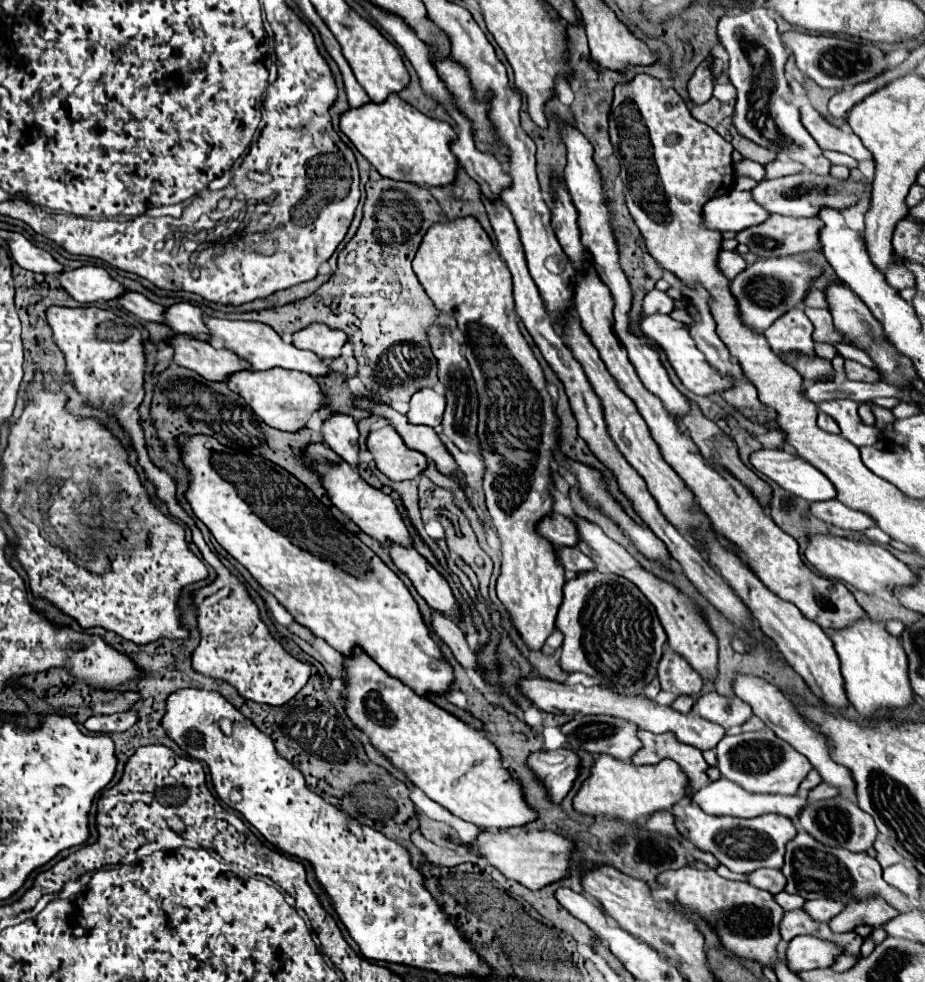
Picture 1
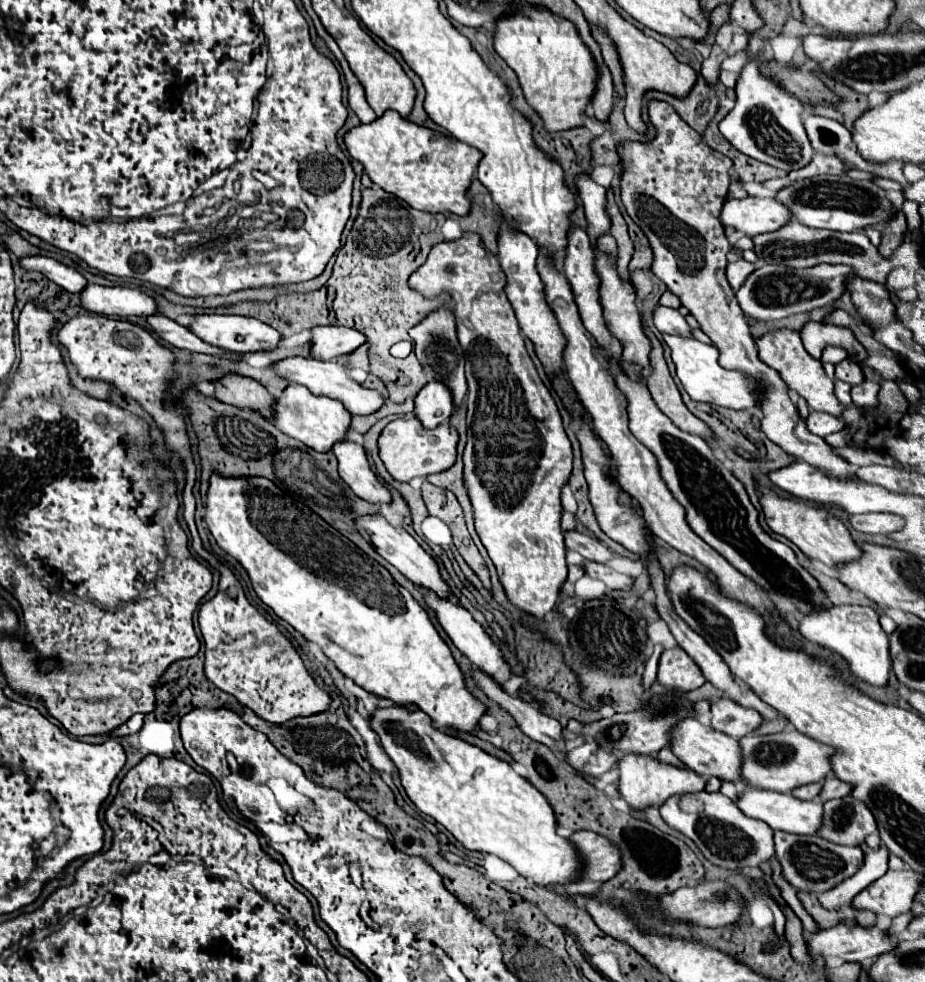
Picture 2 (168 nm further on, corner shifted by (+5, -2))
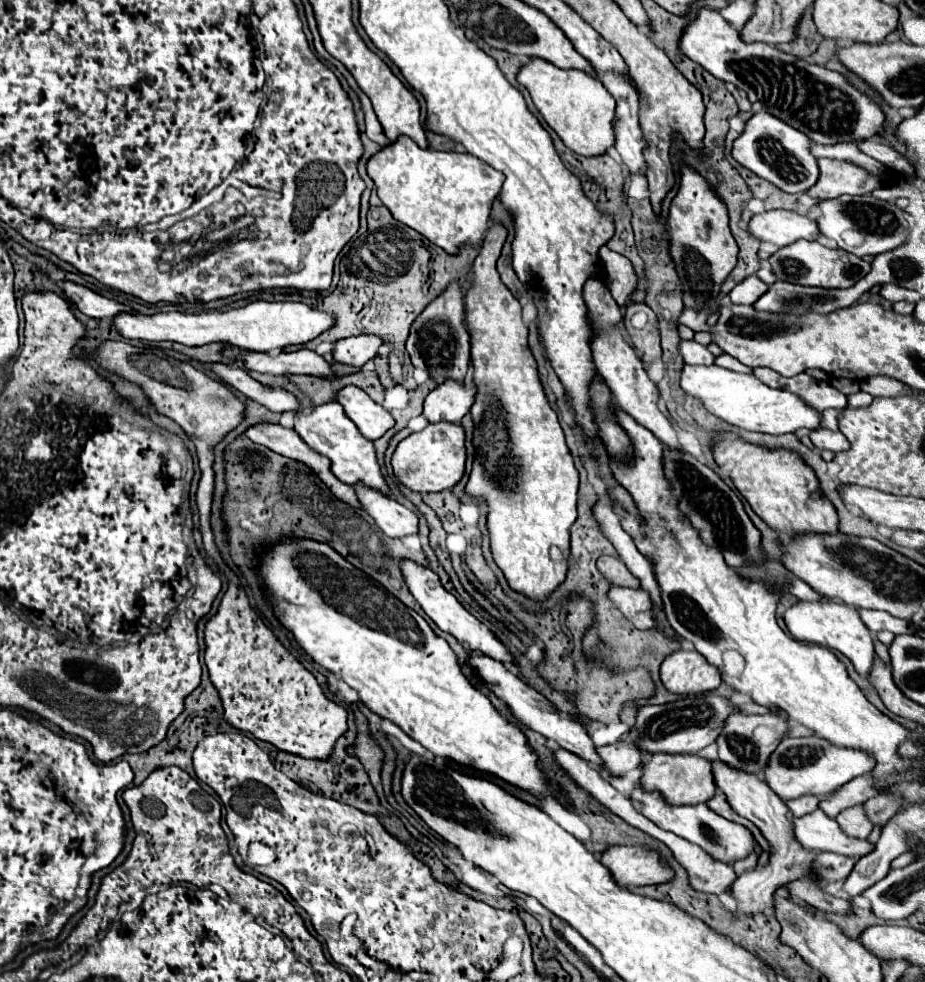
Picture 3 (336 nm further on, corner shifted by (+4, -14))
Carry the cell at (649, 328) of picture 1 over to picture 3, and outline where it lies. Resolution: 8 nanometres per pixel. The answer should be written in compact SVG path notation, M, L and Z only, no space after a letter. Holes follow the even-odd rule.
M684 364L680 386L686 394L702 400L704 408L710 414L744 430L756 430L766 434L786 434L786 432L796 432L798 428L814 430L820 426L820 412L812 410L792 392L768 388L752 374L738 374L716 364L712 366Z

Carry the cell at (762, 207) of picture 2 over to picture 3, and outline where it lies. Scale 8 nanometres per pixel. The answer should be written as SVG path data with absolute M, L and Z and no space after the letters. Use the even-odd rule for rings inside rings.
M768 210L756 214L748 222L748 234L760 242L770 242L776 246L788 246L800 238L816 240L816 222L808 216L800 216L792 210Z

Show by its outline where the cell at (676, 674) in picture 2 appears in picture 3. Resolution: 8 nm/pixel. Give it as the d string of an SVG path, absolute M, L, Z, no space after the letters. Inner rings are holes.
M680 648L660 666L660 680L672 694L704 694L720 686L720 674L702 654Z

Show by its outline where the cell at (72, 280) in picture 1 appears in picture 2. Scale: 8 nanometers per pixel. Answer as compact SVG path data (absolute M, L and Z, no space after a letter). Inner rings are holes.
M89 284L81 294L81 304L101 316L109 318L129 318L129 316L155 316L159 308L151 296L133 288L105 288Z

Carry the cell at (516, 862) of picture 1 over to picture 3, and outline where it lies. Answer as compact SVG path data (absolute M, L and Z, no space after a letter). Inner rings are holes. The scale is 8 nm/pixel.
M608 846L600 860L620 888L660 884L672 878L672 870L662 866L658 854L638 846Z

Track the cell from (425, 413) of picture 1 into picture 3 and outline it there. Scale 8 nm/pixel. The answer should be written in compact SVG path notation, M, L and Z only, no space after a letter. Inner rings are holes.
M452 380L434 388L424 400L424 418L428 422L460 422L468 414L474 400L474 386L456 384Z

